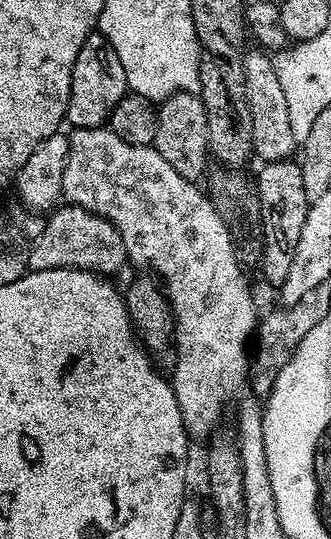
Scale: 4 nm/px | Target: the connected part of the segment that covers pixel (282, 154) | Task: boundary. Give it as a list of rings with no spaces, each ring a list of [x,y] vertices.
[[[258,48],[253,49],[247,49],[242,56],[246,99],[252,116],[253,157],[262,158],[258,160],[263,163],[284,162],[293,159],[300,146],[296,136],[292,136],[292,124],[288,120],[288,100],[284,100],[284,88],[280,88],[271,55]]]

